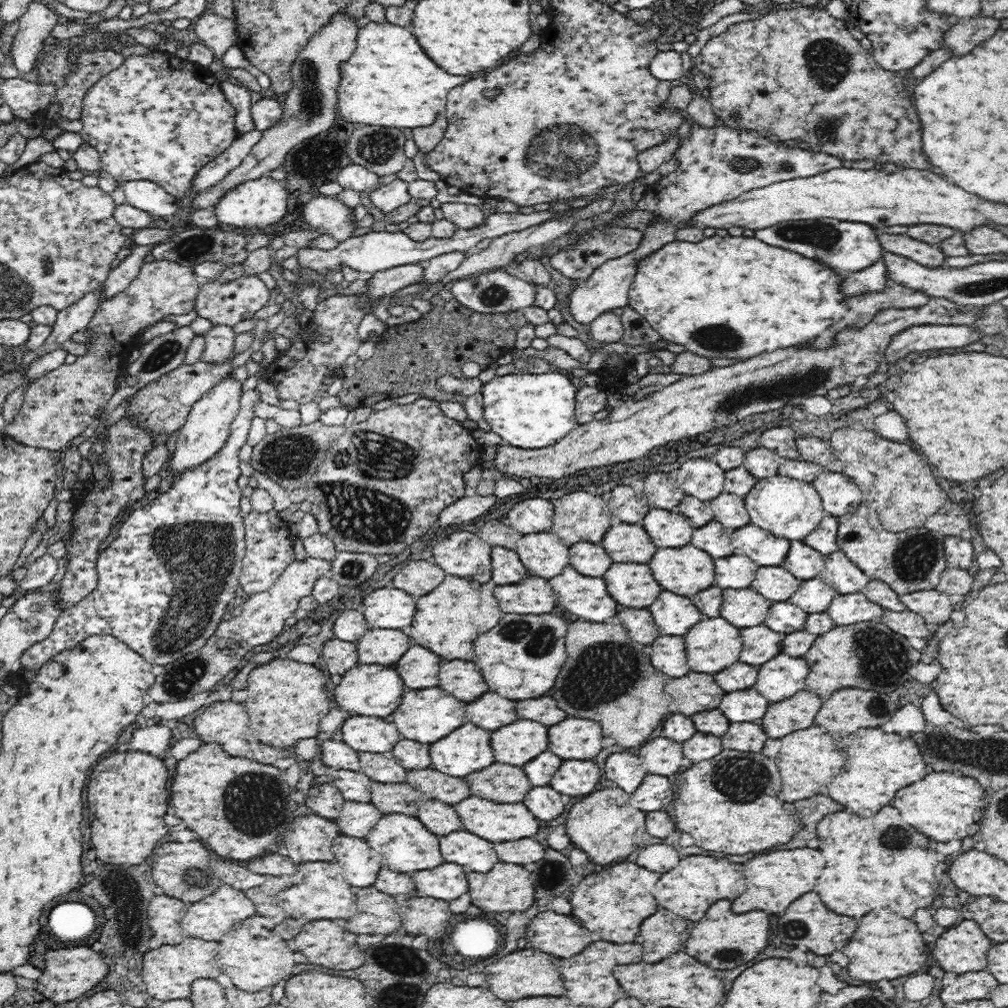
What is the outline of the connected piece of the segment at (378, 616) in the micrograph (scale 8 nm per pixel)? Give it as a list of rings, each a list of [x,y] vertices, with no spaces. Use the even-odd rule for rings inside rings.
[[[378,588],[363,599],[362,611],[370,628],[410,628],[416,612],[416,598],[405,590]]]

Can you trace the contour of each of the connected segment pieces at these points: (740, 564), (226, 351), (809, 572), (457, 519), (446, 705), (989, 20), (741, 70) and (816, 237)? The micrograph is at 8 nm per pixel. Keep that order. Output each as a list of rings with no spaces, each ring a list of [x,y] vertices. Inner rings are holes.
[[[732,555],[713,560],[715,584],[721,589],[741,589],[751,586],[761,567],[746,555]]]
[[[213,325],[205,334],[206,344],[200,360],[212,365],[221,365],[234,356],[236,334],[228,326]]]
[[[791,541],[790,551],[781,566],[801,581],[810,580],[824,570],[825,556],[802,541]]]
[[[496,495],[463,496],[438,514],[438,520],[436,520],[431,530],[446,528],[451,524],[460,525],[462,522],[468,522],[468,520],[481,517],[487,513],[490,506],[494,506],[496,500]]]
[[[439,686],[413,691],[405,689],[401,696],[401,702],[402,704],[397,706],[392,713],[392,722],[398,728],[402,739],[431,745],[464,724],[466,704],[460,702],[454,695],[442,690]]]
[[[974,16],[952,24],[943,36],[943,46],[952,50],[954,56],[964,56],[974,46],[994,36],[1000,28],[1000,21],[992,17]]]
[[[798,6],[790,10],[776,9],[760,19],[732,24],[728,26],[725,32],[710,37],[696,57],[692,59],[698,70],[710,77],[710,84],[708,85],[710,90],[709,101],[713,106],[713,113],[718,116],[721,124],[737,127],[738,130],[755,130],[776,143],[782,143],[784,140],[808,142],[810,150],[831,154],[844,161],[870,159],[875,160],[876,163],[894,162],[894,164],[902,164],[906,168],[918,168],[918,170],[928,170],[934,173],[934,166],[926,160],[926,156],[922,152],[920,118],[916,114],[916,108],[914,108],[914,104],[910,100],[910,94],[906,92],[898,72],[890,72],[881,68],[876,63],[873,54],[852,37],[844,21],[832,17],[825,8]]]
[[[820,218],[820,220],[802,220],[802,222],[780,222],[776,226],[754,232],[754,236],[762,242],[770,242],[770,246],[778,246],[784,250],[794,250],[806,258],[814,258],[826,266],[830,266],[836,274],[856,272],[872,266],[880,261],[883,248],[878,243],[874,227],[863,222],[846,222]]]

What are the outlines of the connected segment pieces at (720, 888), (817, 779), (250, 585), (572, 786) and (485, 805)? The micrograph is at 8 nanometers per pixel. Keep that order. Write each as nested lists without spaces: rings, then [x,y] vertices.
[[[694,855],[680,860],[680,864],[672,870],[662,874],[660,882],[656,884],[656,901],[662,908],[672,910],[674,914],[680,914],[683,918],[698,922],[704,918],[706,910],[716,900],[734,900],[746,890],[746,880],[742,872],[734,868],[732,862],[726,858],[712,858],[712,856]]]
[[[812,726],[808,730],[796,730],[794,734],[788,734],[786,738],[782,738],[782,746],[779,750],[780,756],[778,756],[777,764],[780,776],[782,776],[780,800],[790,802],[790,804],[806,800],[822,792],[824,786],[830,784],[830,780],[838,776],[844,766],[842,752],[834,746],[834,740],[828,734],[828,730],[820,726]]]
[[[274,508],[265,513],[252,510],[242,520],[245,528],[246,549],[239,585],[245,594],[251,595],[268,590],[284,570],[295,562],[292,550],[294,535],[288,528],[288,522],[282,521],[278,513]]]
[[[564,760],[554,773],[550,786],[560,794],[580,798],[596,791],[602,778],[600,768],[593,760]]]
[[[472,796],[472,798],[466,798],[466,800],[462,800],[460,804],[453,807],[459,814],[462,824],[464,824],[464,831],[478,834],[480,838],[486,838],[491,843],[528,838],[532,834],[535,835],[538,832],[538,826],[540,826],[538,819],[534,817],[523,802],[518,802],[518,804],[498,804]]]

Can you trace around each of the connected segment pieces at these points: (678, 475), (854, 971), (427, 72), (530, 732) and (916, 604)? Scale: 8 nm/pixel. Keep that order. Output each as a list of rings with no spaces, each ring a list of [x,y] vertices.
[[[714,459],[686,460],[675,472],[674,478],[686,495],[703,501],[711,501],[724,493],[725,471],[715,463]]]
[[[866,916],[860,920],[856,934],[842,948],[848,958],[848,972],[856,980],[864,982],[880,982],[880,980],[896,980],[900,976],[918,972],[926,966],[928,948],[924,944],[922,932],[916,928],[912,920],[896,920],[896,934],[882,936],[880,920],[876,916]]]
[[[370,21],[357,34],[356,48],[350,60],[342,64],[342,82],[338,87],[340,102],[338,112],[346,122],[355,126],[385,126],[394,128],[418,128],[430,126],[438,115],[444,115],[446,96],[455,86],[462,82],[474,80],[476,76],[452,76],[432,60],[420,46],[418,39],[410,28],[394,25],[388,21],[383,23]]]
[[[532,720],[512,722],[492,732],[492,750],[496,762],[523,767],[548,750],[548,728]]]
[[[936,589],[899,595],[899,599],[908,610],[924,617],[926,623],[944,624],[947,620],[951,620],[950,616],[954,610],[950,595],[938,592]]]

